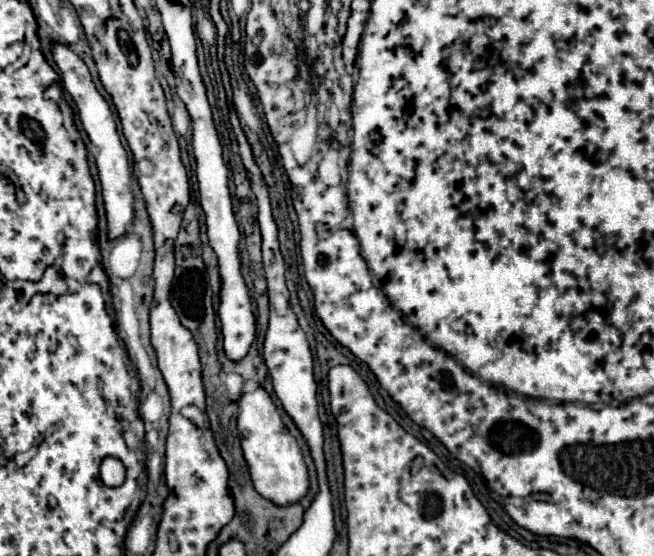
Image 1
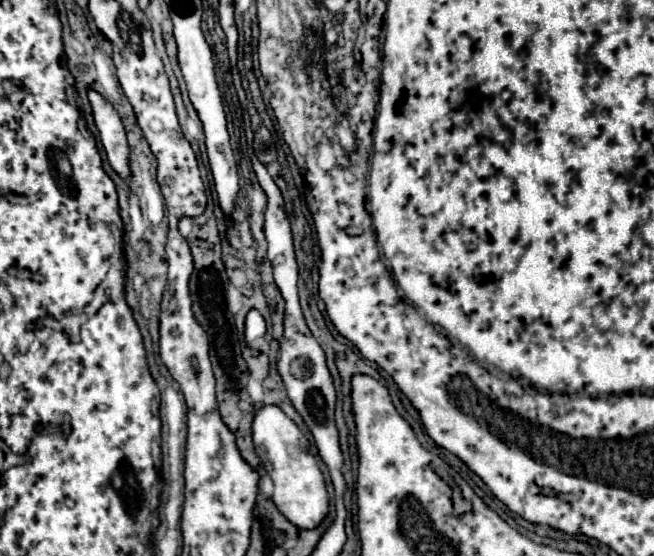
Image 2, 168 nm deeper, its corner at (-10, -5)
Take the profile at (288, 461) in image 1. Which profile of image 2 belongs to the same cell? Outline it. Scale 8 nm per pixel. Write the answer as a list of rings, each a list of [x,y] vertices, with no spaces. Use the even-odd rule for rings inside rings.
[[[274,404],[262,406],[252,422],[254,446],[260,462],[264,464],[268,476],[274,482],[272,500],[278,510],[298,528],[316,528],[328,514],[328,492],[322,472],[308,448],[306,436],[298,426]]]

